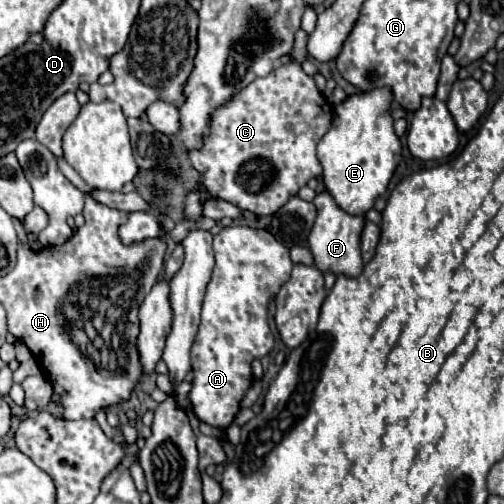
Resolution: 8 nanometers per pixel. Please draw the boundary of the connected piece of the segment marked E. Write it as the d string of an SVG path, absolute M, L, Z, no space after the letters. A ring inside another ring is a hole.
M373 89L347 97L335 107L333 127L317 145L325 191L349 215L365 215L373 209L375 199L387 191L389 179L399 165L401 143L393 131L393 119L389 115L391 99L389 89Z

